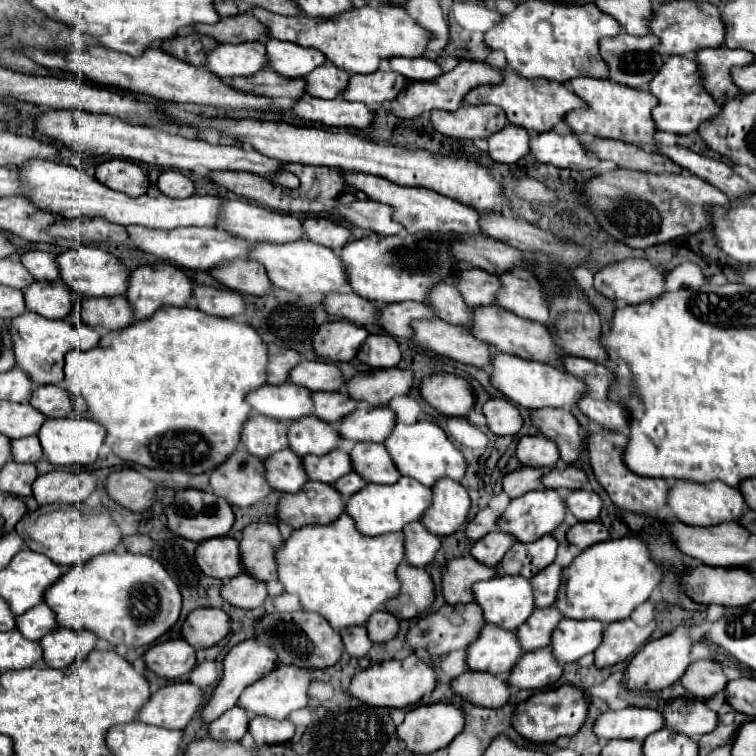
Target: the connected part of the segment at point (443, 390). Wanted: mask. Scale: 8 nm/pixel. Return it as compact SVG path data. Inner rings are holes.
M436 373L422 381L420 393L438 413L446 417L466 417L476 405L472 385L452 373Z

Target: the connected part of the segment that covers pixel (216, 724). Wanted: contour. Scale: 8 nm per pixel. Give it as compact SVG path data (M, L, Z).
M232 707L222 717L210 723L210 737L212 739L242 739L242 735L248 731L250 723L250 711L244 707Z

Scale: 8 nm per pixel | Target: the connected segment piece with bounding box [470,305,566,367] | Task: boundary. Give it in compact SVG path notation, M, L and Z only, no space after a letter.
M494 305L494 307L476 307L474 327L470 327L470 329L474 331L474 335L478 335L478 339L484 339L486 343L494 345L502 353L518 355L522 359L550 363L552 367L562 367L562 355L566 355L566 353L562 353L560 349L556 349L556 343L552 339L552 333L548 331L548 327L544 327L544 325L540 325L536 321L522 319L516 313L506 311L500 305Z

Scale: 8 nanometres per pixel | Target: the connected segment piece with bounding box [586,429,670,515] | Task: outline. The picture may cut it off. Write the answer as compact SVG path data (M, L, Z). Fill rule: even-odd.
M594 429L588 437L588 451L590 451L590 463L594 469L594 475L598 483L608 491L610 499L614 505L620 509L640 513L640 515L658 515L666 505L668 505L668 491L670 485L666 479L650 479L650 477L640 477L628 469L624 463L624 451L628 445L628 437L618 431L604 431L604 429Z

